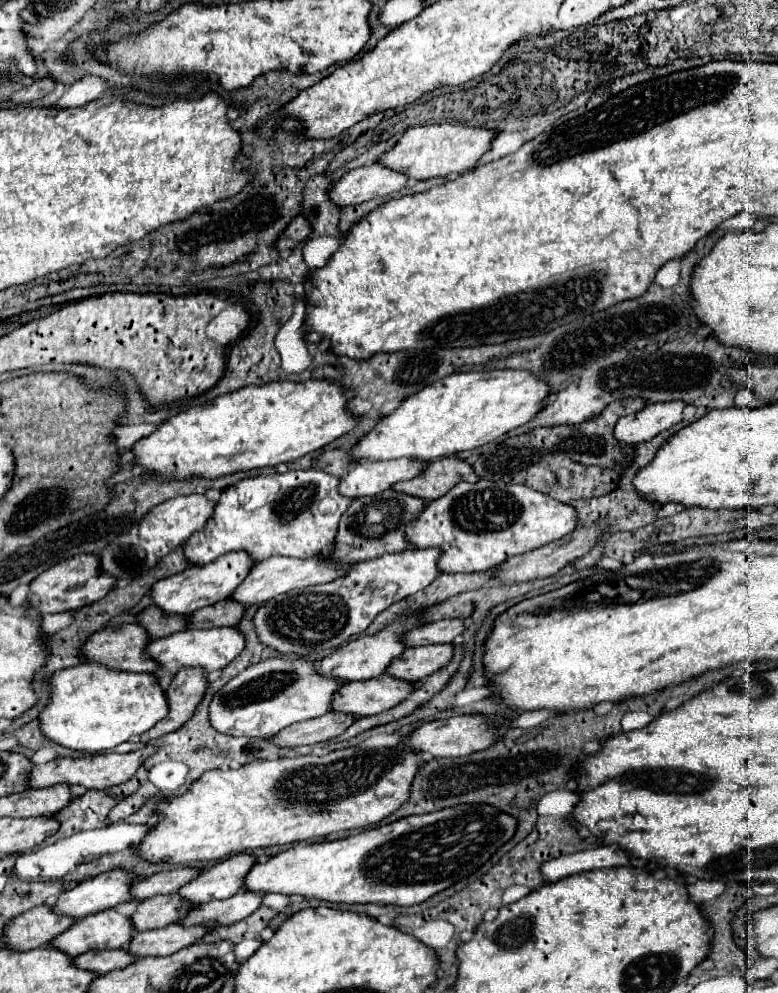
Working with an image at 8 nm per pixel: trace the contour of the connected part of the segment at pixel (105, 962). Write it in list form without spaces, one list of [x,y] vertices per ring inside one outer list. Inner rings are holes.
[[[95,950],[95,952],[85,952],[83,956],[75,958],[75,964],[79,968],[87,968],[93,970],[97,974],[107,974],[111,970],[119,970],[119,968],[127,968],[129,964],[133,964],[137,958],[129,952],[129,950]]]

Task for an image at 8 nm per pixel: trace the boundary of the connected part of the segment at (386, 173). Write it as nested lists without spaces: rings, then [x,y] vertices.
[[[379,162],[347,172],[329,192],[329,198],[341,206],[361,204],[373,198],[389,196],[407,186],[409,178]]]

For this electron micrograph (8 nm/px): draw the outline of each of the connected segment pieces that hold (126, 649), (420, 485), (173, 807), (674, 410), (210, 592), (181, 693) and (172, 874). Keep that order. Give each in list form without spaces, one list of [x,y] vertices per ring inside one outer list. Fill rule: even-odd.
[[[121,624],[95,632],[81,652],[91,662],[99,662],[115,670],[153,672],[159,668],[159,662],[147,656],[149,644],[151,638],[143,628],[137,624]]]
[[[449,456],[449,458],[429,462],[421,476],[407,480],[407,482],[397,482],[393,490],[411,494],[429,502],[429,500],[437,500],[437,496],[447,494],[459,482],[473,484],[475,480],[479,478],[475,476],[475,470],[471,464],[467,464],[465,460],[457,456]]]
[[[345,748],[325,756],[309,754],[297,758],[257,760],[239,770],[209,770],[183,796],[171,796],[157,804],[159,822],[137,848],[149,862],[187,864],[221,860],[253,848],[323,838],[341,830],[367,828],[399,810],[399,804],[403,804],[407,792],[411,792],[411,780],[415,778],[419,764],[425,762],[427,760],[419,756],[419,752],[403,752],[403,748]]]
[[[681,400],[673,402],[655,402],[645,406],[637,414],[623,416],[615,426],[615,438],[627,444],[639,444],[655,438],[663,430],[679,424],[683,420],[683,404]]]
[[[231,552],[231,556],[221,556],[219,560],[215,560],[215,564],[205,564],[203,568],[185,568],[183,572],[177,572],[153,584],[153,602],[163,612],[191,614],[199,608],[227,600],[235,592],[235,588],[247,578],[247,572],[253,566],[255,564],[251,564],[251,560],[243,556],[243,552]]]
[[[181,668],[173,678],[171,686],[167,688],[167,698],[169,698],[167,718],[159,720],[155,728],[145,732],[141,736],[141,742],[155,740],[167,732],[181,728],[195,714],[195,708],[199,706],[199,702],[207,692],[207,684],[209,678],[207,672],[203,672],[203,668]]]
[[[175,868],[175,870],[165,870],[159,874],[149,876],[147,880],[141,880],[133,886],[133,894],[137,900],[147,900],[159,894],[173,894],[177,892],[183,884],[195,880],[203,872],[201,868]]]

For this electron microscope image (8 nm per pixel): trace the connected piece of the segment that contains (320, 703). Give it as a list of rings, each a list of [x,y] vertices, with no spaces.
[[[269,658],[245,668],[213,696],[209,708],[211,726],[229,736],[269,738],[295,722],[305,722],[331,712],[331,696],[343,682],[327,680],[327,676],[319,676],[315,668],[319,668],[319,664],[305,658]]]

